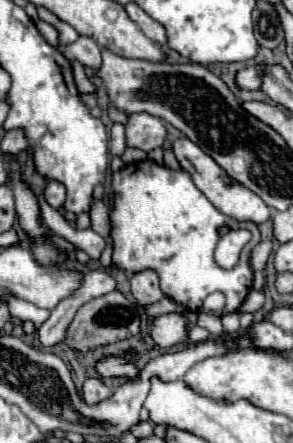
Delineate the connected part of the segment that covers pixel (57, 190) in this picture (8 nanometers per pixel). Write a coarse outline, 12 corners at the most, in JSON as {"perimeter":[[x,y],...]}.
{"perimeter":[[49,181],[45,199],[59,209],[65,201],[65,185]]}

